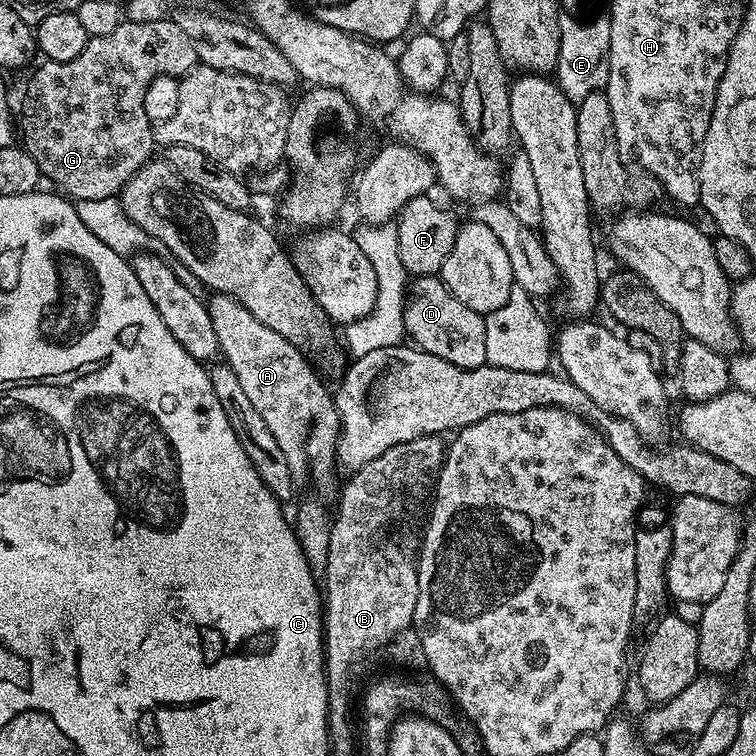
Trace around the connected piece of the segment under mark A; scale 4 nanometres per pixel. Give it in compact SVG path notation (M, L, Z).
M212 294L206 303L214 334L218 334L223 359L238 374L238 383L257 408L258 414L270 426L270 434L278 438L282 454L290 466L293 477L308 472L312 484L320 492L335 493L336 445L340 442L340 416L336 413L333 393L316 377L313 361L301 349L294 347L282 334L264 326L232 296Z

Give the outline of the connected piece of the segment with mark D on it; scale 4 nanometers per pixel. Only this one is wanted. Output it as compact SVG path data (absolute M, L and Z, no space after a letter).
M439 275L417 276L411 281L410 287L407 289L407 300L404 303L404 330L407 339L415 347L420 348L423 352L434 354L438 358L446 358L446 362L459 368L481 368L482 365L488 363L484 316L470 310L462 302L458 302L458 298L454 298L454 294L450 294L450 290Z

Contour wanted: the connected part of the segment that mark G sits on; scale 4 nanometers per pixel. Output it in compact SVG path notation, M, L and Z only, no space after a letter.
M165 18L158 22L130 22L125 19L117 28L110 30L110 34L102 34L89 39L86 50L78 54L78 58L70 58L70 62L54 62L53 60L44 60L35 65L36 73L28 80L28 89L24 92L24 105L18 108L24 117L19 117L18 128L22 133L22 147L24 151L31 152L32 157L38 162L40 175L45 181L53 180L55 187L63 195L71 198L73 201L78 200L97 200L98 198L110 198L111 196L119 197L124 191L126 182L134 178L137 171L143 168L145 164L153 159L154 141L152 138L151 120L146 118L146 86L154 82L154 78L159 76L174 76L182 78L186 73L192 71L198 64L198 50L194 50L194 42L190 42L190 37L178 26L175 19Z

